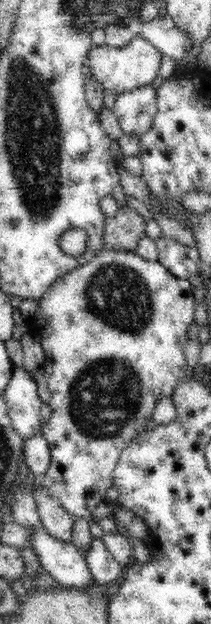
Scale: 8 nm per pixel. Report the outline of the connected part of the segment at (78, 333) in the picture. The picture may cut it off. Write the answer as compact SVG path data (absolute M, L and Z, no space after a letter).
M102 248L90 262L68 271L62 278L55 280L54 284L37 300L35 315L30 320L30 331L40 339L45 352L44 374L50 392L48 404L51 408L51 415L41 428L41 432L50 445L50 468L44 474L34 475L33 484L36 488L44 487L56 499L56 503L60 503L60 506L64 507L74 518L84 517L91 521L92 512L100 502L105 500L106 490L113 484L113 470L120 460L121 452L138 434L147 430L146 424L152 418L158 400L171 398L176 386L182 382L182 378L190 369L183 348L188 339L188 326L194 321L195 304L192 285L188 279L174 276L158 260L144 259L135 251L124 252L109 248Z

